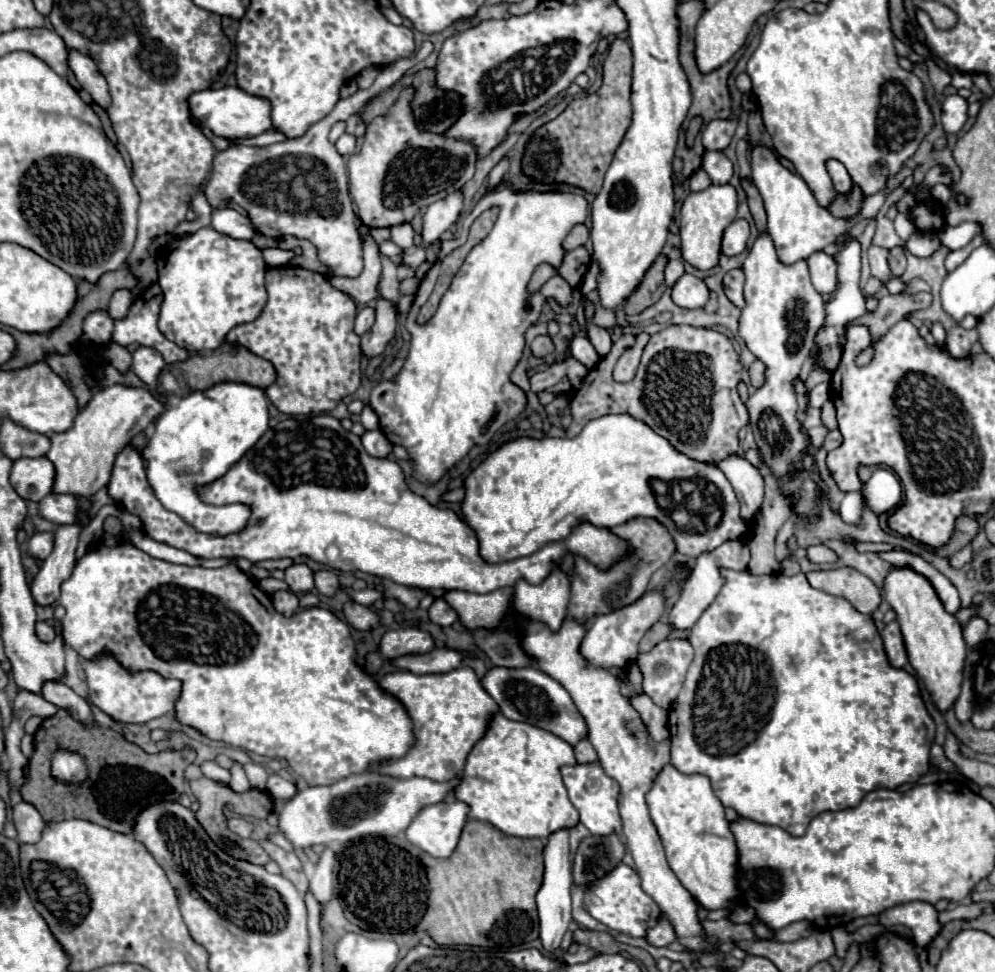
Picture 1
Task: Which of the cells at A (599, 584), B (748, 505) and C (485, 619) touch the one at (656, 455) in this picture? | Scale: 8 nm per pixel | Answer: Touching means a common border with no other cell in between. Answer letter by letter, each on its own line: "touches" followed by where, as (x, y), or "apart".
A: touches (656, 521)
B: touches (735, 494)
C: apart

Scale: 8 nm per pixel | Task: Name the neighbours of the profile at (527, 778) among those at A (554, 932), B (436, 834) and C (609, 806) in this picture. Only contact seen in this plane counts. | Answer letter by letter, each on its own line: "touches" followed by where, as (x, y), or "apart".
A: touches (556, 831)
B: touches (464, 803)
C: touches (567, 791)

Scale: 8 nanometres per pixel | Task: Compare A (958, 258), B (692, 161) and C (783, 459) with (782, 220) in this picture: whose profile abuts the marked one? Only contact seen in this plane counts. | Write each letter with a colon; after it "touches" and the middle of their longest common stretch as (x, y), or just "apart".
A: apart
B: apart
C: touches (776, 252)

